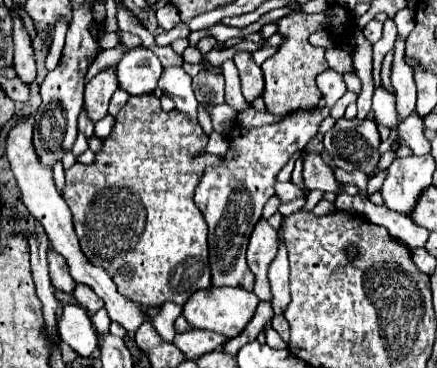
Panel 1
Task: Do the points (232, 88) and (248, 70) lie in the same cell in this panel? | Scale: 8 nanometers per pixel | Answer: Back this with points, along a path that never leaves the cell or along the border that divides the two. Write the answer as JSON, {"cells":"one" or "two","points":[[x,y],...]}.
{"cells":"two","points":[[232,59],[235,62],[236,68],[238,69],[243,97],[246,97],[246,100],[250,102]]}

